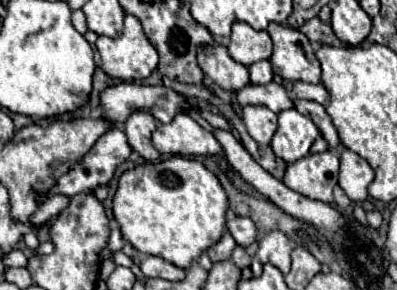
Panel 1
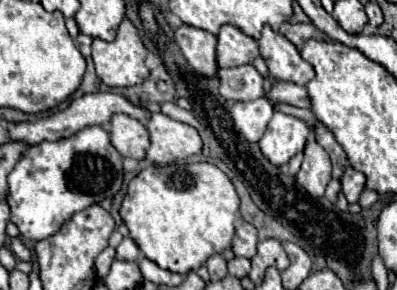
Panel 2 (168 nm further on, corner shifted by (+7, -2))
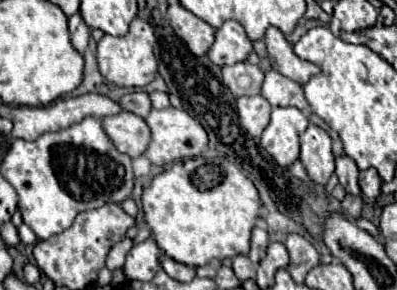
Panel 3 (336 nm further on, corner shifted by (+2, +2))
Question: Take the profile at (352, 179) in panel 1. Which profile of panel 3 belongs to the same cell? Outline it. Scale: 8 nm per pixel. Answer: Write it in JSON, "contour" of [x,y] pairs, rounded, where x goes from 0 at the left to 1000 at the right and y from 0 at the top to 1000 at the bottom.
{"contour":[[[924,583],[924,590],[904,590],[904,638],[909,638],[909,659],[919,679],[929,686],[945,686],[955,679],[960,666],[960,610],[950,590],[940,583]]]}

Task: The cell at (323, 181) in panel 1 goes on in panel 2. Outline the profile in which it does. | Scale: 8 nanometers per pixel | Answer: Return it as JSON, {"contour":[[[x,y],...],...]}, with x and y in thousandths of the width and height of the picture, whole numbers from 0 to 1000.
{"contour":[[[776,493],[766,514],[766,555],[746,603],[746,624],[781,672],[811,679],[831,617],[836,617],[836,569],[826,528],[801,493]]]}

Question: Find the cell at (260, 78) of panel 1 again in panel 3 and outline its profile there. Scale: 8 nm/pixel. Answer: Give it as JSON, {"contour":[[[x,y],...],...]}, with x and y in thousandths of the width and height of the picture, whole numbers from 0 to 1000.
{"contour":[[[592,217],[562,231],[562,286],[592,334],[607,328],[652,328],[662,286],[662,245],[647,224]]]}

